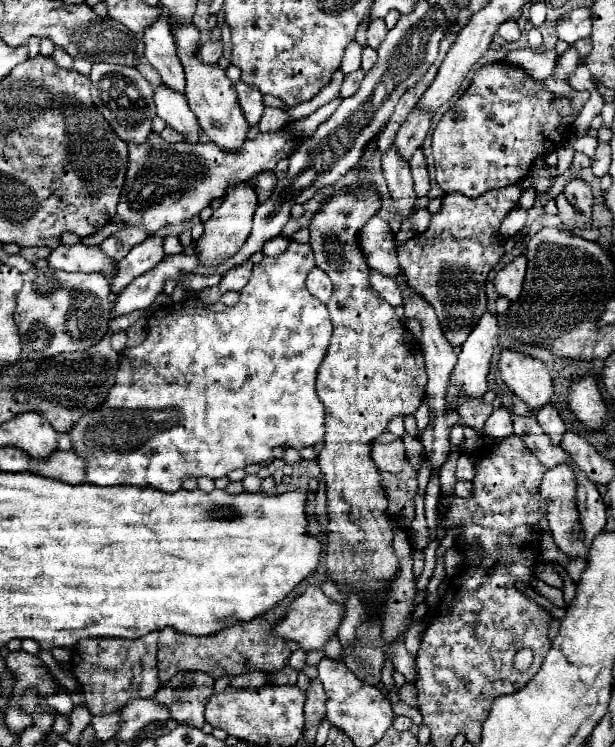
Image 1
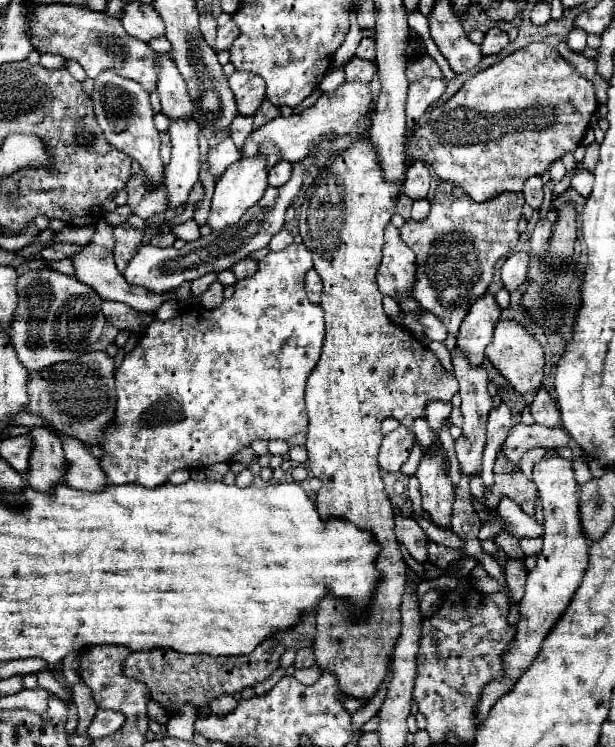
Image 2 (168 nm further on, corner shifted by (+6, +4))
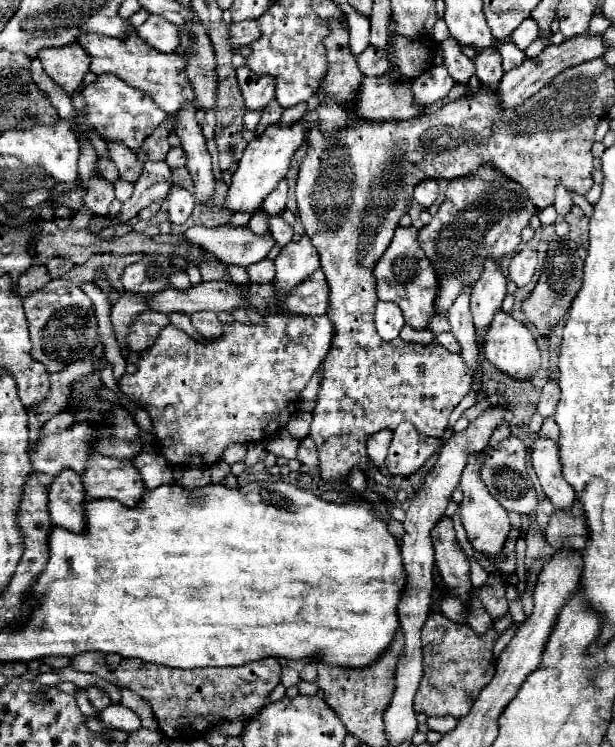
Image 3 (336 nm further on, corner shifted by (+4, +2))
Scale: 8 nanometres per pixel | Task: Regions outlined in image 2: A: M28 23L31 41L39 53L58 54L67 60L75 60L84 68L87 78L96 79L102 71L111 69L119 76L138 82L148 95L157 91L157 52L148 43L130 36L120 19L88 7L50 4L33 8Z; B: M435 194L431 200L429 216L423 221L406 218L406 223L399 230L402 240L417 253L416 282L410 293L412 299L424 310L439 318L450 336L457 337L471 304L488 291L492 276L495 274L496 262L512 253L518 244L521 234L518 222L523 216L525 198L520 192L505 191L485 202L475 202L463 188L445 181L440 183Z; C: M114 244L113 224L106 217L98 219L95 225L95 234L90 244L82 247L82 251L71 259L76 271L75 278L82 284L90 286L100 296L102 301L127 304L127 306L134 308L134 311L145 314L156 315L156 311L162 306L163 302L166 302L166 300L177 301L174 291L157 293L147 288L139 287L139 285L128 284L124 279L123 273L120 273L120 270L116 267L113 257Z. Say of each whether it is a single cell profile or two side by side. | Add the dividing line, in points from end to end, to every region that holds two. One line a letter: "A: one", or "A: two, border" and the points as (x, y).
A: one
B: one
C: one

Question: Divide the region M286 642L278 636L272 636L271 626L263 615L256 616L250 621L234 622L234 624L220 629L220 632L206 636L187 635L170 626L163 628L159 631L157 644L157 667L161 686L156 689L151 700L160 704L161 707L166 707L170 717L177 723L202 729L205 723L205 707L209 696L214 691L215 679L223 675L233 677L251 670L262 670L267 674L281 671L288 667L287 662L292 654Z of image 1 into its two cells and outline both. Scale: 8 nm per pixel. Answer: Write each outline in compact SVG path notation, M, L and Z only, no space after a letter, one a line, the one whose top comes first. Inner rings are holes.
M263 615L250 621L237 621L220 629L220 632L206 636L184 634L168 626L159 631L157 644L157 667L161 685L168 682L179 671L207 672L217 679L223 675L230 677L251 670L262 670L273 674L288 667L287 662L292 651L286 640L272 636L271 626Z
M179 671L156 689L151 700L166 707L177 723L202 729L205 707L214 691L214 677L207 672Z

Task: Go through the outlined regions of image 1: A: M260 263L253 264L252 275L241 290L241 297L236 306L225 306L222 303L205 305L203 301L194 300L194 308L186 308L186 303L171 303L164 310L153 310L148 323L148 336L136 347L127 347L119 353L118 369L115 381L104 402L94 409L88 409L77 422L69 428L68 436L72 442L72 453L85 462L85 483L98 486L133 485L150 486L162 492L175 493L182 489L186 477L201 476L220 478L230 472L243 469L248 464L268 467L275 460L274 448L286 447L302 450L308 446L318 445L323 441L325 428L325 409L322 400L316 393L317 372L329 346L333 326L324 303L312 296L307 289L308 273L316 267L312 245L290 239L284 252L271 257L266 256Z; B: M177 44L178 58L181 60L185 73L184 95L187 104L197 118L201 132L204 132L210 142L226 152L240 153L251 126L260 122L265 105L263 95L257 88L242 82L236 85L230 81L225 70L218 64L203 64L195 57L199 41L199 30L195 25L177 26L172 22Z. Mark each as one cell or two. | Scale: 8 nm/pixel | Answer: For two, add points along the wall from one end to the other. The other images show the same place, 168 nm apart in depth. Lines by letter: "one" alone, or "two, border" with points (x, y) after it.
A: one
B: two, border (235, 85), (236, 99), (240, 110), (245, 121), (250, 126)

